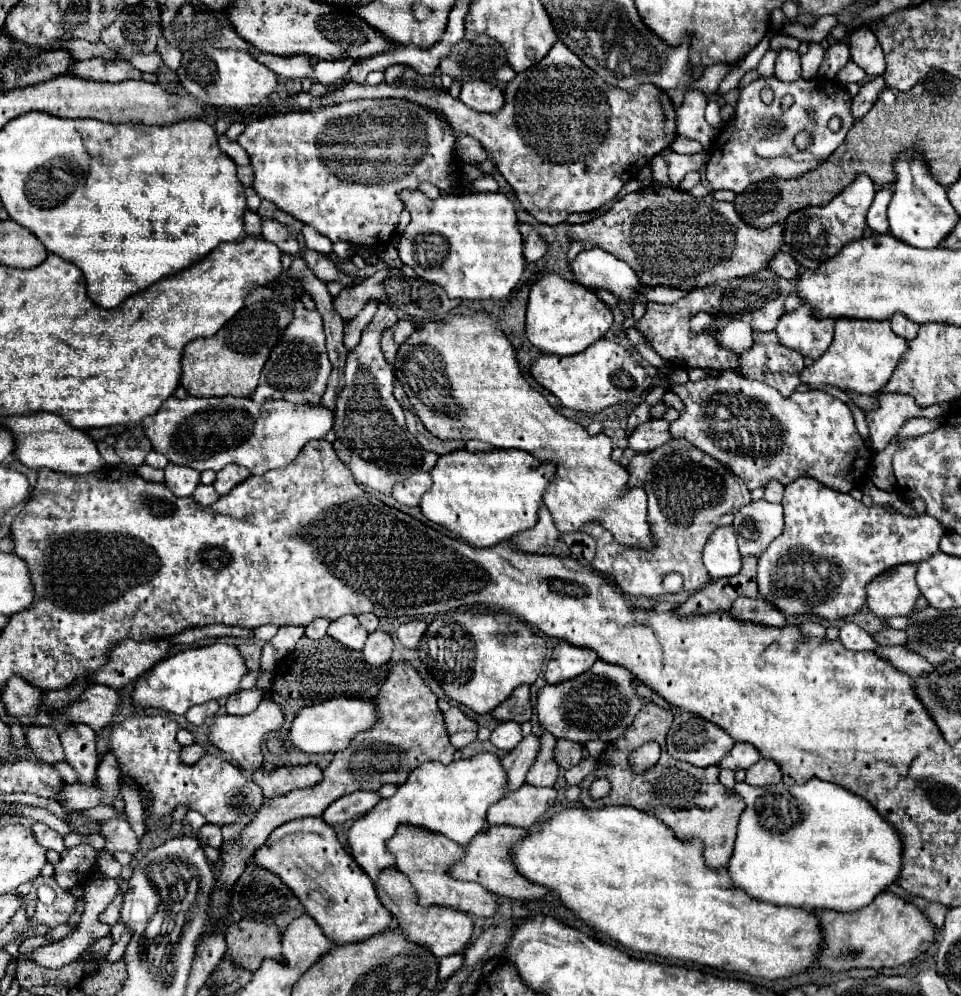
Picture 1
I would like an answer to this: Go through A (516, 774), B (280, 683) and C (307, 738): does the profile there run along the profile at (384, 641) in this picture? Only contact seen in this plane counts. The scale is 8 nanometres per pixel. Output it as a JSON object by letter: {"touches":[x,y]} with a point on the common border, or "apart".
{"A":"apart","B":{"touches":[370,663]},"C":"apart"}

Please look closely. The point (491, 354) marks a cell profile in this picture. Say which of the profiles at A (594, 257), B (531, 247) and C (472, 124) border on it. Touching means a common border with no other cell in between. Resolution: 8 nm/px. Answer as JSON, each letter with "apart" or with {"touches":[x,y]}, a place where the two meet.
{"A":"apart","B":"apart","C":"apart"}

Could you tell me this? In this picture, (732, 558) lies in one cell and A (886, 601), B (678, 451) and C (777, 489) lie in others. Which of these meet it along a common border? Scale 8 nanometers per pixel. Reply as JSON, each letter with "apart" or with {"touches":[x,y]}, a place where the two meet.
{"A":"apart","B":{"touches":[705,544]},"C":"apart"}

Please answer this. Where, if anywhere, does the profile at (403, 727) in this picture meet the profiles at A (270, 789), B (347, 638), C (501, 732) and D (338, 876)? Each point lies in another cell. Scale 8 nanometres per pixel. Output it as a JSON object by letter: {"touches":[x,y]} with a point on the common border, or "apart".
{"A":{"touches":[296,789]},"B":"apart","C":"apart","D":{"touches":[259,848]}}

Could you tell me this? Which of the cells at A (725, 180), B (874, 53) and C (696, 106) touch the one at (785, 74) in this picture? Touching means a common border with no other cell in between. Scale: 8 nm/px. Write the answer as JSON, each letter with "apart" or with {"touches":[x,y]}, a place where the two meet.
{"A":{"touches":[785,81]},"B":"apart","C":"apart"}

